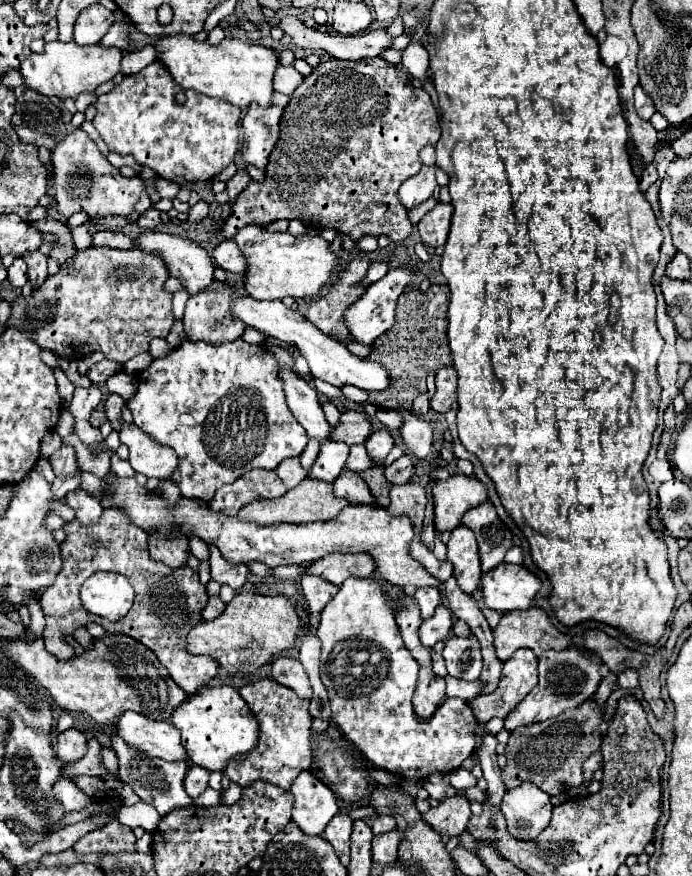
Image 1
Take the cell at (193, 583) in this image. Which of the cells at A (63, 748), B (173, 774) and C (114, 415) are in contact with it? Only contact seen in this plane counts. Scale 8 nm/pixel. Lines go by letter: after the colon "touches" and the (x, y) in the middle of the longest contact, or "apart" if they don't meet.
A: apart
B: apart
C: apart

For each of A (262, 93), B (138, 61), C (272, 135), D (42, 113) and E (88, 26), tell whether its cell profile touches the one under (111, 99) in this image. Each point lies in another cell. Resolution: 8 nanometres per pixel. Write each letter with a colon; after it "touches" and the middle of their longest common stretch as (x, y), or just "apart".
A: touches (194, 90)
B: touches (141, 69)
C: touches (240, 129)
D: apart
E: apart

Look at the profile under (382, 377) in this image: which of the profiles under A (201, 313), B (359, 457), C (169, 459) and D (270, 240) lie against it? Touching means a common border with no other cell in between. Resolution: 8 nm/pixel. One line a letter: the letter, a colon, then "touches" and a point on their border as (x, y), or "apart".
A: touches (229, 304)
B: apart
C: apart
D: touches (257, 297)

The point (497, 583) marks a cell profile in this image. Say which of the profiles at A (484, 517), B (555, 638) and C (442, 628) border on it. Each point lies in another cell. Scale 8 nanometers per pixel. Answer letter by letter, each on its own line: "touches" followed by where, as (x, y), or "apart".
A: touches (493, 567)
B: touches (518, 609)
C: apart

